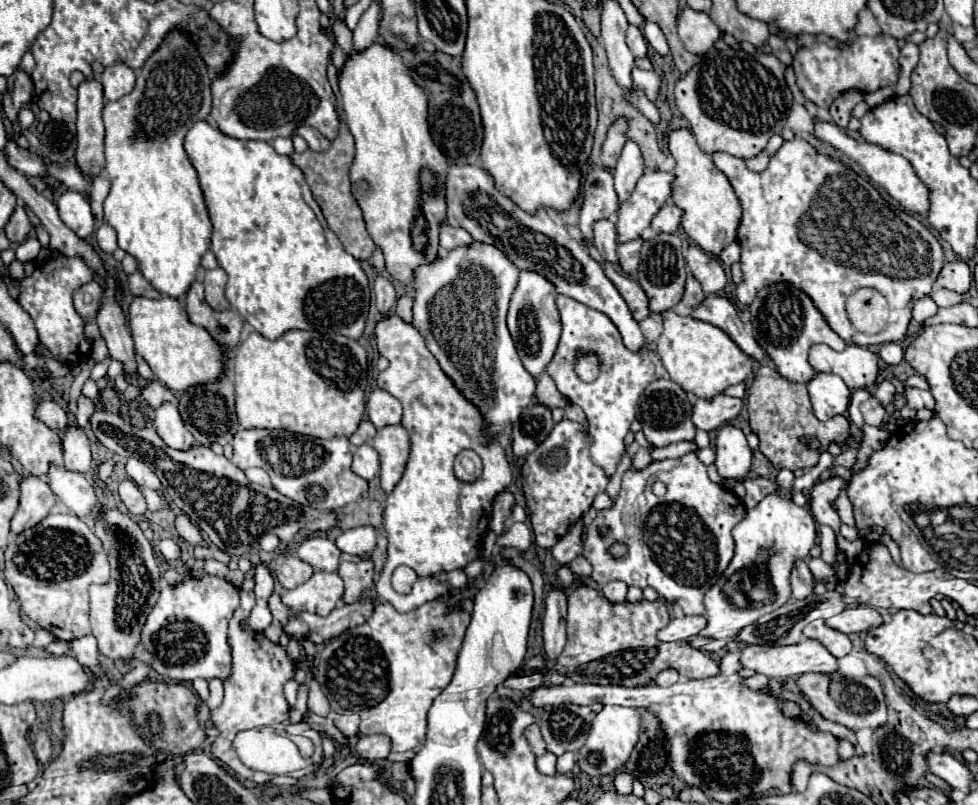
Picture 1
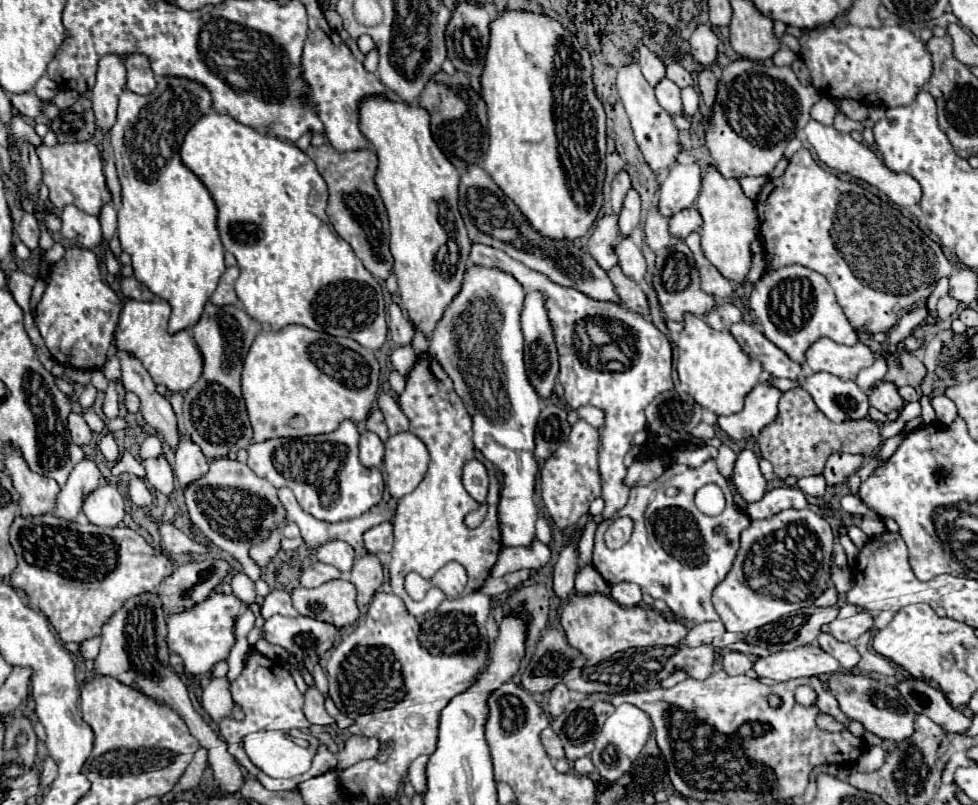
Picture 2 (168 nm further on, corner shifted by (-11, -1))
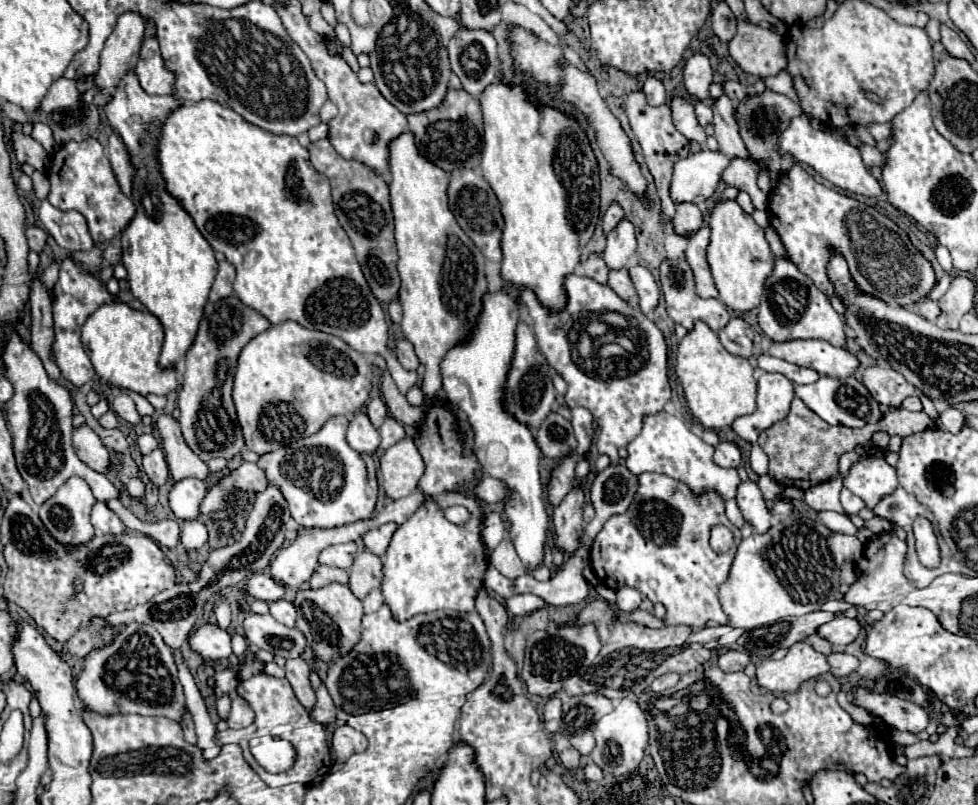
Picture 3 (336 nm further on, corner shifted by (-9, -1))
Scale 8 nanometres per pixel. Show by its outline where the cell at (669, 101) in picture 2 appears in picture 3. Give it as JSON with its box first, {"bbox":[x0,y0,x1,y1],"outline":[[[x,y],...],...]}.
{"bbox":[670,97,706,145],"outline":[[[672,97],[670,107],[672,107],[672,119],[674,119],[676,129],[684,137],[688,137],[690,141],[696,141],[696,143],[704,145],[706,143],[706,133],[704,133],[704,129],[700,127],[700,123],[694,115],[694,107],[682,97]]]}

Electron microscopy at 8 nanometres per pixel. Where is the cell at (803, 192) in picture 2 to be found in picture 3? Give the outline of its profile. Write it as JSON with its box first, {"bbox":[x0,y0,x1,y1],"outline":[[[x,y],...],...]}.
{"bbox":[768,163,936,307],"outline":[[[798,163],[784,173],[778,189],[770,193],[768,217],[788,251],[788,259],[826,295],[834,295],[834,287],[830,287],[830,281],[826,279],[826,259],[830,259],[828,247],[838,247],[838,251],[846,255],[850,273],[862,291],[878,295],[886,303],[906,307],[922,299],[934,287],[936,277],[932,265],[916,251],[908,235],[904,241],[902,229],[896,223],[880,215],[874,207],[866,207],[854,197],[844,197],[814,181]]]}

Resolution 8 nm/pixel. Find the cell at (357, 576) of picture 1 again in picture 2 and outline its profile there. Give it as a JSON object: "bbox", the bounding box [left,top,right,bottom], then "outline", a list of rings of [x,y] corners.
{"bbox":[350,555,384,607],"outline":[[[364,555],[364,557],[356,559],[356,563],[350,571],[350,581],[354,583],[354,587],[358,591],[356,603],[360,607],[368,605],[384,581],[384,571],[382,571],[380,559],[376,555]]]}

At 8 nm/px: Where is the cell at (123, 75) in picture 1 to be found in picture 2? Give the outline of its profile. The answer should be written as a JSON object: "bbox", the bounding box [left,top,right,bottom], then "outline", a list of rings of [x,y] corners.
{"bbox":[126,55,156,95],"outline":[[[130,55],[126,61],[126,89],[138,95],[148,95],[156,89],[156,79],[152,75],[148,59],[144,55]]]}

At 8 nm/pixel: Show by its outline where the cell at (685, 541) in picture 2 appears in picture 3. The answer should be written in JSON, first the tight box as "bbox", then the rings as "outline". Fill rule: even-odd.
{"bbox":[590,473,740,627],"outline":[[[642,473],[638,475],[638,491],[628,511],[624,515],[610,517],[598,533],[590,549],[590,565],[602,585],[610,589],[620,589],[628,585],[646,595],[652,603],[662,603],[668,611],[668,625],[704,627],[706,621],[728,625],[728,615],[722,611],[718,601],[718,589],[722,583],[728,581],[730,565],[736,555],[736,547],[740,545],[740,539],[740,529],[728,521],[724,513],[724,503],[722,499],[718,499],[718,495],[702,495],[702,499],[694,499],[694,495],[690,495],[690,489],[684,483],[678,483],[666,475]],[[716,525],[724,525],[734,533],[734,547],[724,555],[714,553],[708,543],[710,531]]]}

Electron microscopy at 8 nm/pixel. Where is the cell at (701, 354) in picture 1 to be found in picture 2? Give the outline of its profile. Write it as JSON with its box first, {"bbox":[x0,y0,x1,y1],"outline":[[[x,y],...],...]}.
{"bbox":[678,315,762,415],"outline":[[[684,315],[684,329],[678,337],[678,379],[702,407],[716,415],[732,415],[744,407],[746,393],[760,381],[762,365],[752,361],[736,343],[730,331],[716,331],[700,317]]]}

